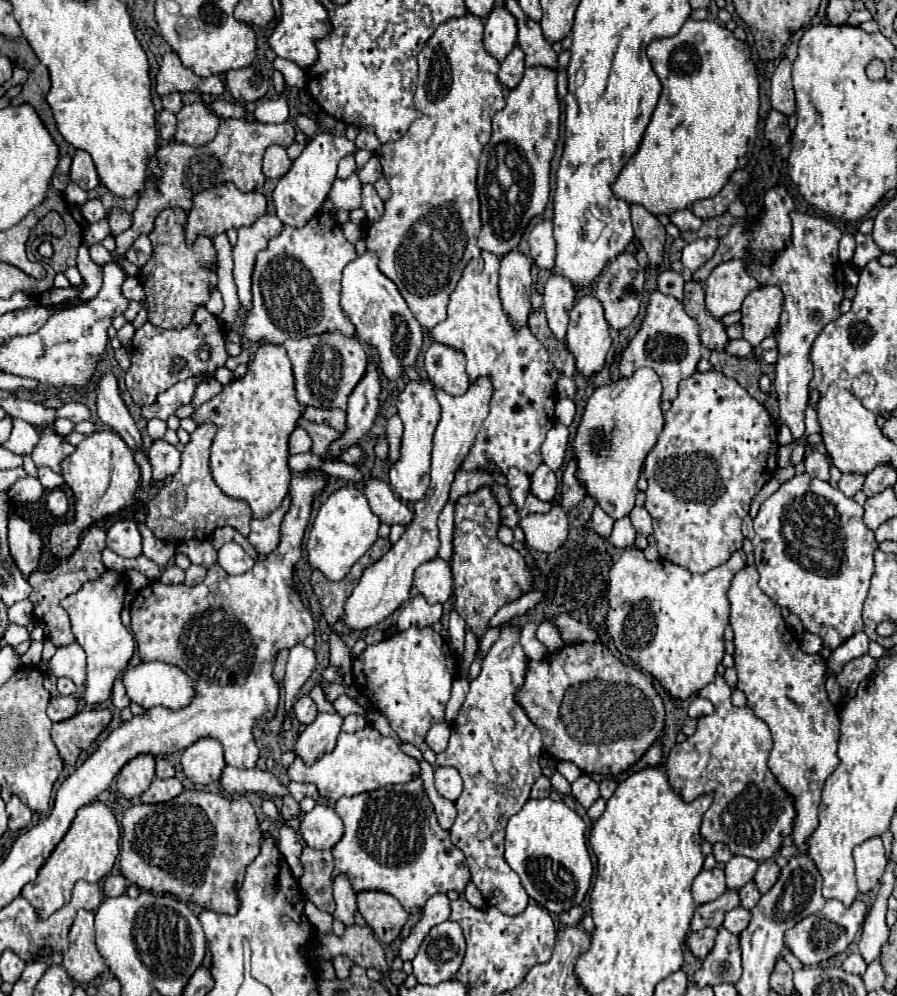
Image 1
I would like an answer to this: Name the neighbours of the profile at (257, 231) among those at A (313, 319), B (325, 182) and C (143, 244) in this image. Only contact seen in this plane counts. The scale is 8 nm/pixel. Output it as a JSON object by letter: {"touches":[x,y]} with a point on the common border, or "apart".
{"A":{"touches":[254,266]},"B":{"touches":[279,219]},"C":"apart"}

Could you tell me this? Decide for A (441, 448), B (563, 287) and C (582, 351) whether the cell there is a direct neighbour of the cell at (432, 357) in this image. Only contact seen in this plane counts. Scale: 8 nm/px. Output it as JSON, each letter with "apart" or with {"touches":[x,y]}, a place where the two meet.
{"A":{"touches":[454,395]},"B":"apart","C":"apart"}

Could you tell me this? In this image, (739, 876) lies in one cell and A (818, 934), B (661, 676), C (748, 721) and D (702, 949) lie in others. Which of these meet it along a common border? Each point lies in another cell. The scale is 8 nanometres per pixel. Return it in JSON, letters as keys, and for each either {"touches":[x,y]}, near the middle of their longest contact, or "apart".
{"A":"apart","B":"apart","C":{"touches":[747,857]},"D":"apart"}

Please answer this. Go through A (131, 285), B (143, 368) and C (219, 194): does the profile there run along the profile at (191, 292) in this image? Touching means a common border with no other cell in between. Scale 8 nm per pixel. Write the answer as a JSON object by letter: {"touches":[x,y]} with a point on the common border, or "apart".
{"A":{"touches":[143,288]},"B":{"touches":[176,328]},"C":{"touches":[185,233]}}

